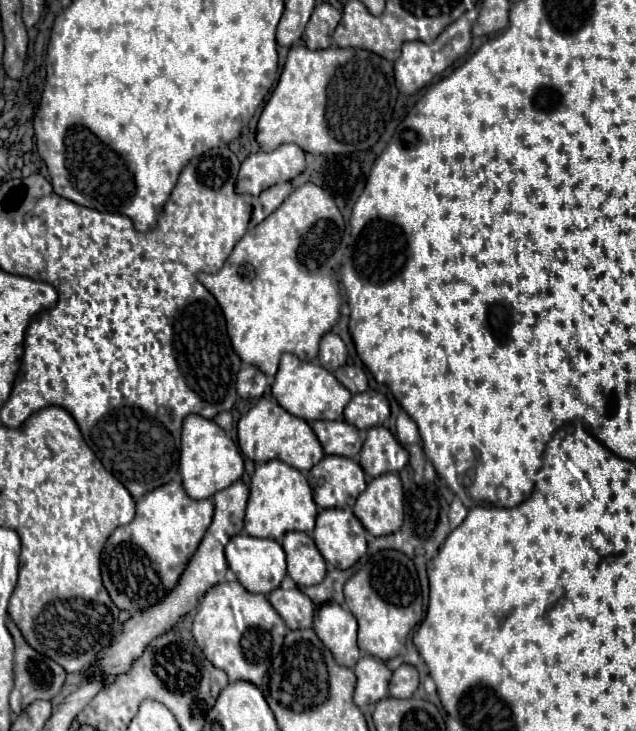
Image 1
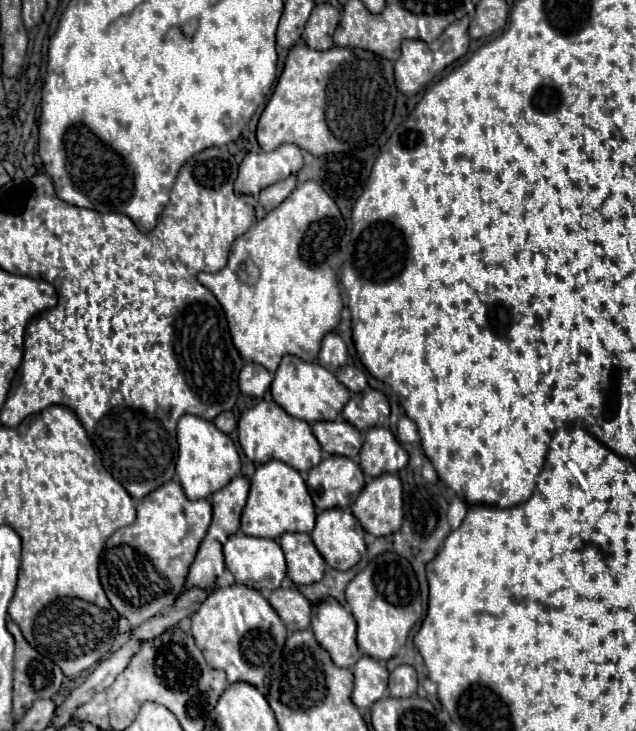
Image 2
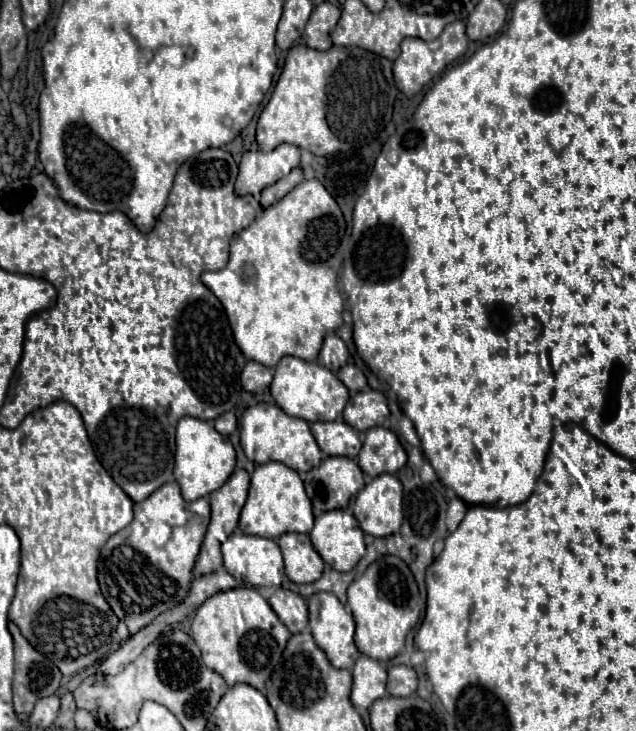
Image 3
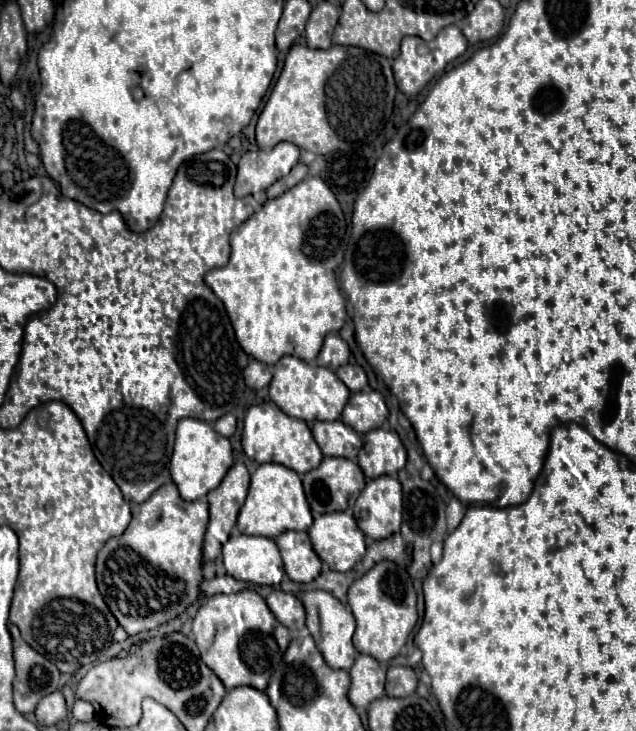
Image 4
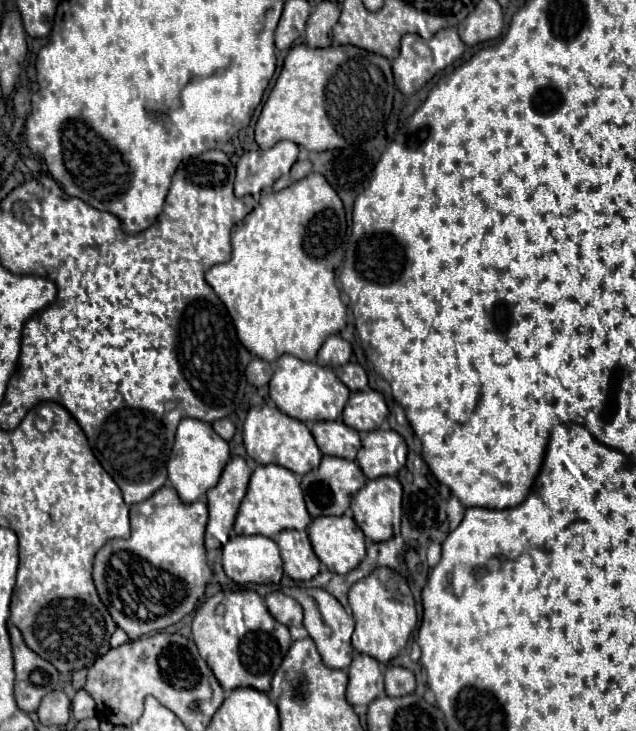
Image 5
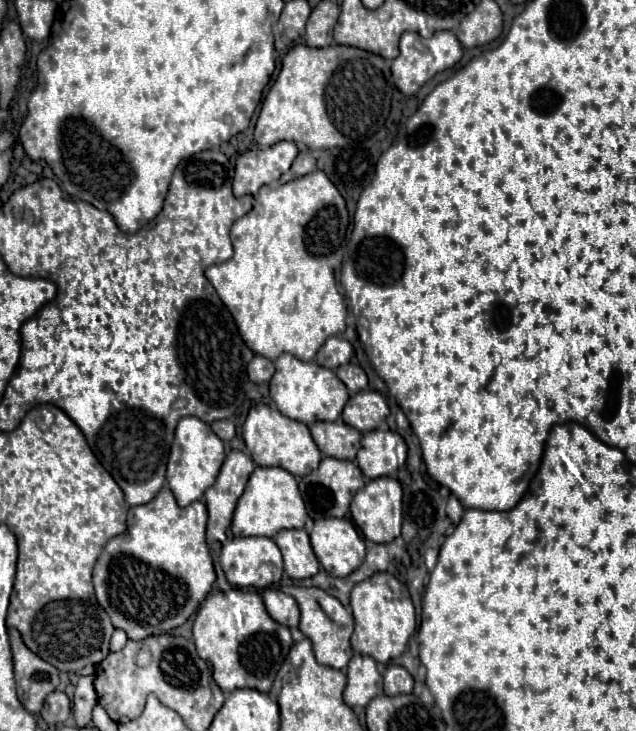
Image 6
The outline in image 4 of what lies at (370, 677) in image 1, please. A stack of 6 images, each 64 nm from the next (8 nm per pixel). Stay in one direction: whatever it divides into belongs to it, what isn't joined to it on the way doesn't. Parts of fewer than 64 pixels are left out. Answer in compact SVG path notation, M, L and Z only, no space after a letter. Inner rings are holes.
M360 654L350 670L352 686L348 692L350 702L356 708L366 708L372 700L384 696L386 668L368 654Z

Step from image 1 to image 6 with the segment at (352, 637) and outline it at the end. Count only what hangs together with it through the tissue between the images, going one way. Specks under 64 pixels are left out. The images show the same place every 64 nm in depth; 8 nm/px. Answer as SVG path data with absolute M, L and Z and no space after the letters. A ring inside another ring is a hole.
M292 586L288 590L298 606L300 606L300 630L312 640L314 652L316 652L316 660L320 660L320 664L342 670L348 666L352 654L352 646L350 646L350 636L354 630L354 618L352 614L328 592L324 592L322 588L298 588Z

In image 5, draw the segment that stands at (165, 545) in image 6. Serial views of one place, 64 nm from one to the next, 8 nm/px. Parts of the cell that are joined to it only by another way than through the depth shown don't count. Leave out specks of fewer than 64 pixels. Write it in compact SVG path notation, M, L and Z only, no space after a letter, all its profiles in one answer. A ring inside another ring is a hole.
M164 484L148 500L130 506L130 538L108 540L96 554L98 564L94 564L94 584L100 594L100 600L106 604L116 626L120 626L128 638L136 640L144 634L164 630L186 614L190 614L206 590L210 580L210 568L206 564L204 548L204 530L208 522L208 506L204 500L184 504L172 484Z

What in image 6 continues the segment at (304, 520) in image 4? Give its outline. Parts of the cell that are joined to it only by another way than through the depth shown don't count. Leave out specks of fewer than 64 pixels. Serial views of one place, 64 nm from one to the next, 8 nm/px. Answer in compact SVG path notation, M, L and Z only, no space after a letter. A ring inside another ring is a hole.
M256 466L252 472L244 494L240 496L234 518L232 518L232 532L234 536L276 536L280 530L286 528L304 528L308 514L304 508L304 500L298 490L296 478L286 472L284 468L262 468Z

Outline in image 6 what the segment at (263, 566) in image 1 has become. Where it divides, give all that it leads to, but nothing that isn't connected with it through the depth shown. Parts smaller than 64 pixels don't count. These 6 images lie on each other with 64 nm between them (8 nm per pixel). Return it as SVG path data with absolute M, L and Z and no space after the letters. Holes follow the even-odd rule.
M248 536L248 538L232 538L220 554L220 566L230 584L240 588L268 588L278 584L282 578L282 554L272 538L264 536Z

